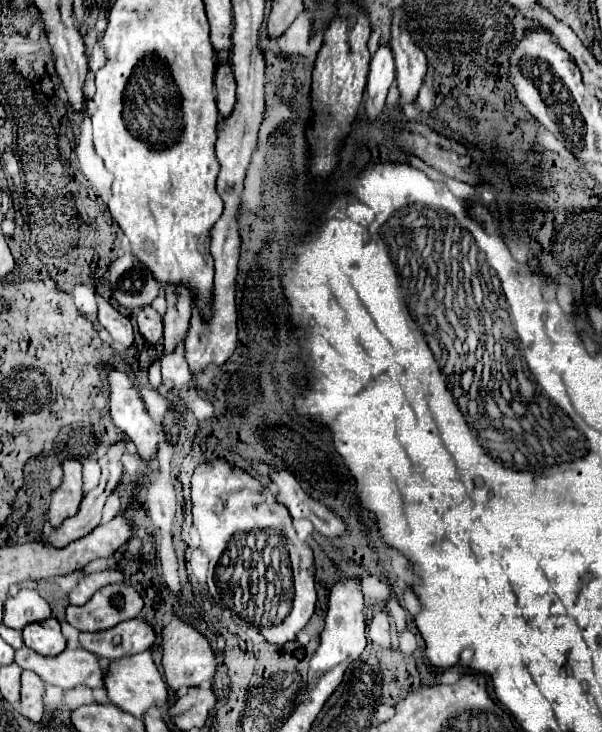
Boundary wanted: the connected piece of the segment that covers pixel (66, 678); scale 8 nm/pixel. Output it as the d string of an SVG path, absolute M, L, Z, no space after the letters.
M24 646L16 652L14 662L24 670L36 672L46 684L60 686L62 690L72 690L76 686L88 686L94 690L104 686L104 670L98 656L84 648L64 650L58 656L40 656Z

